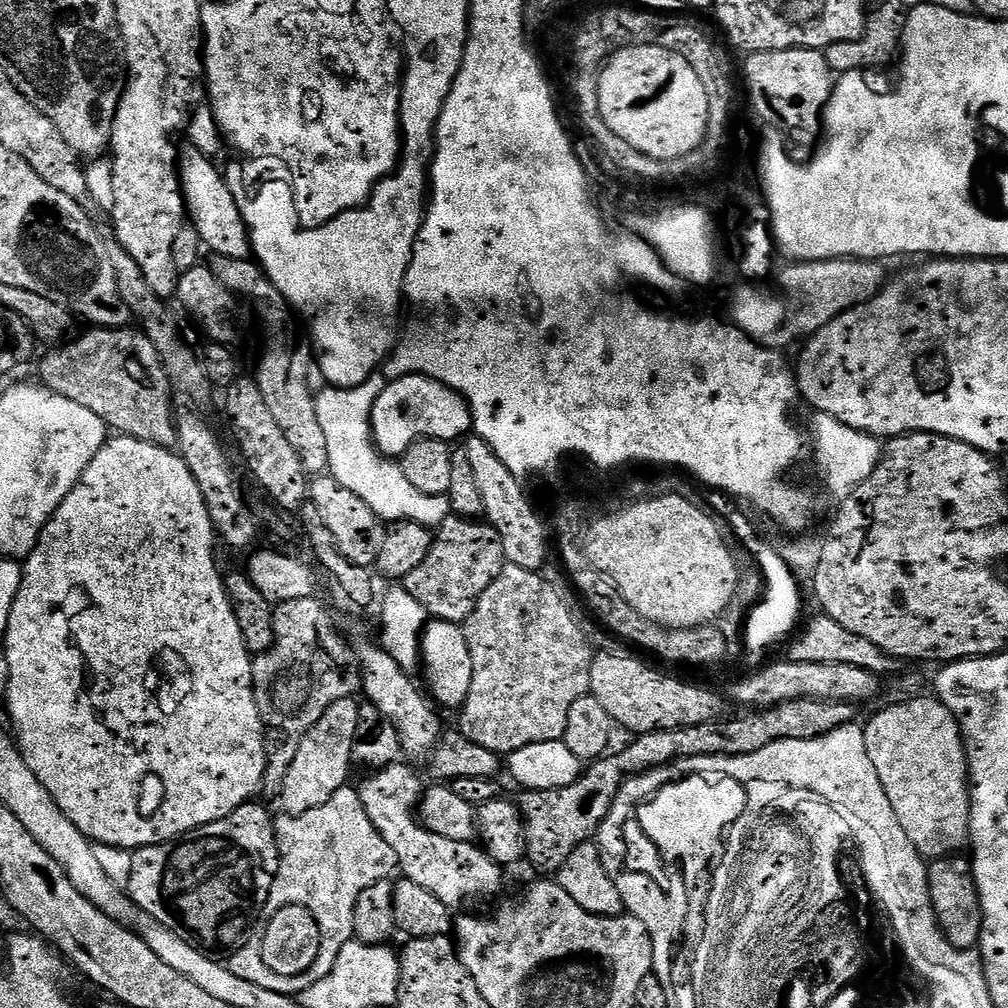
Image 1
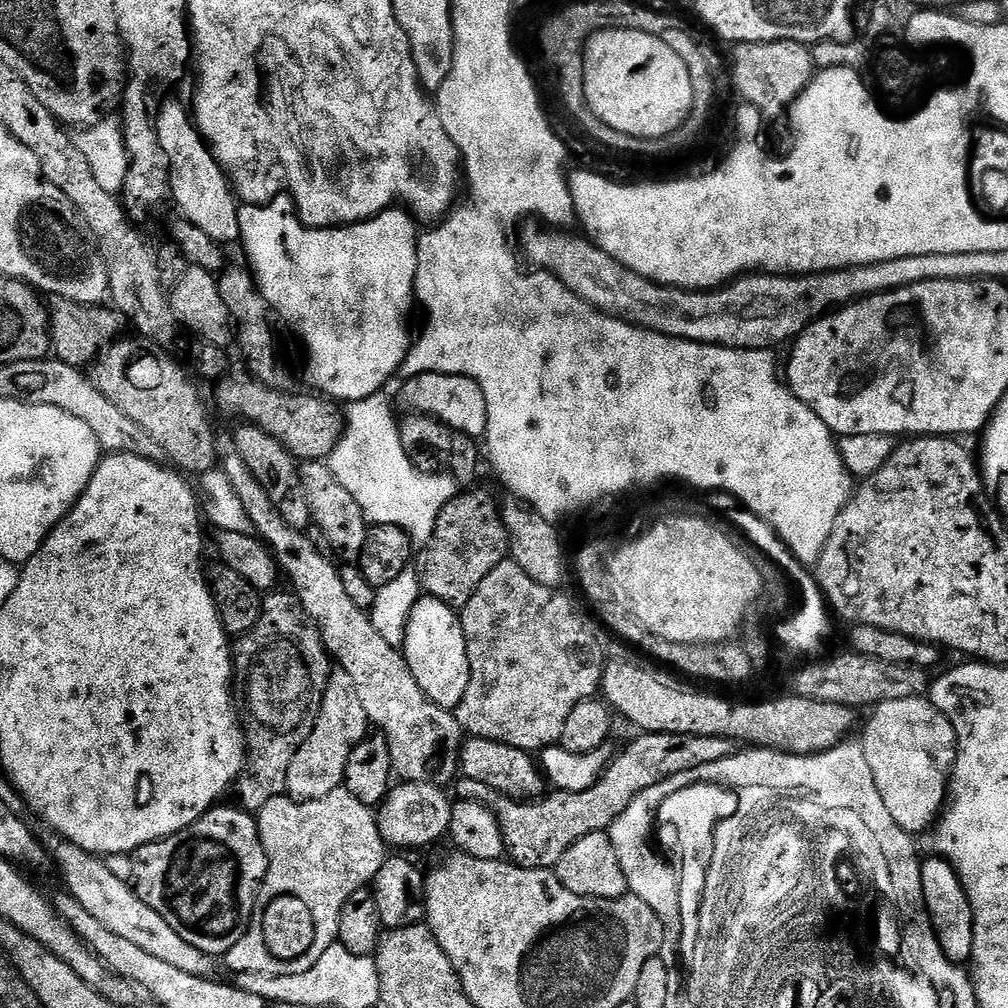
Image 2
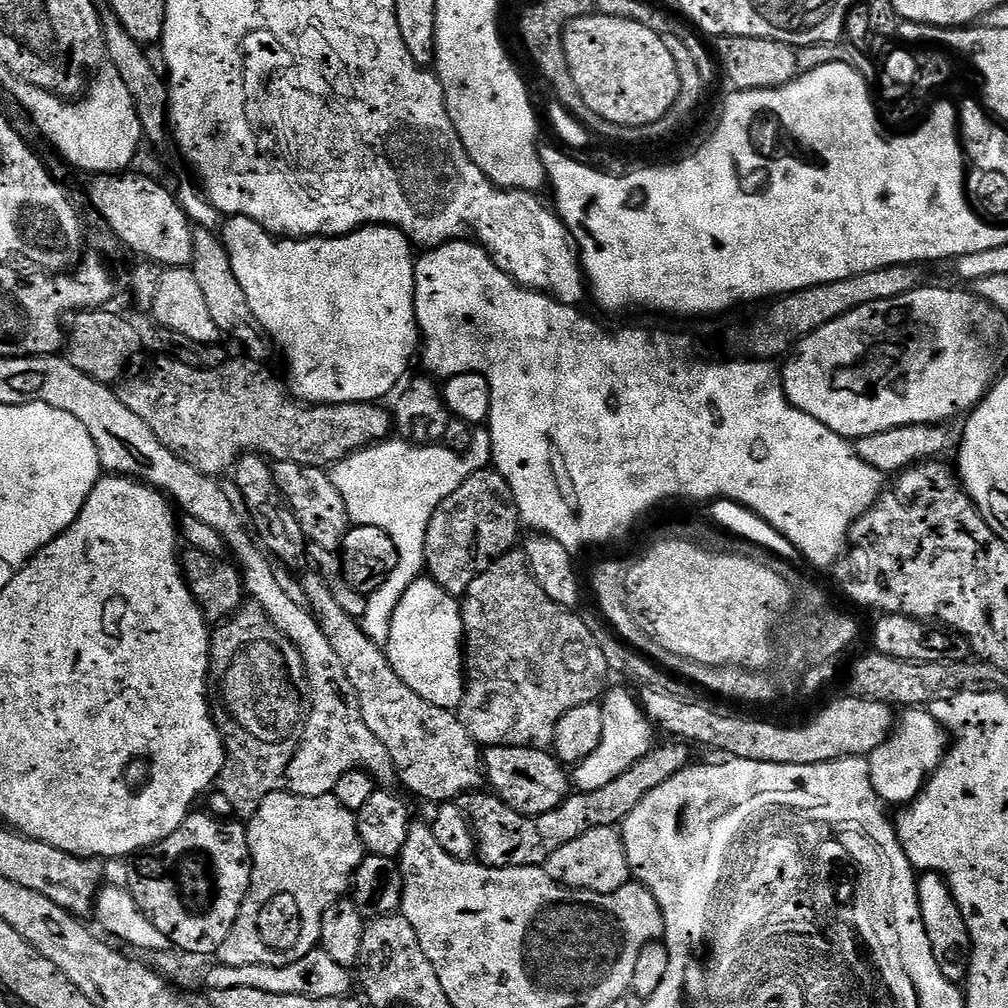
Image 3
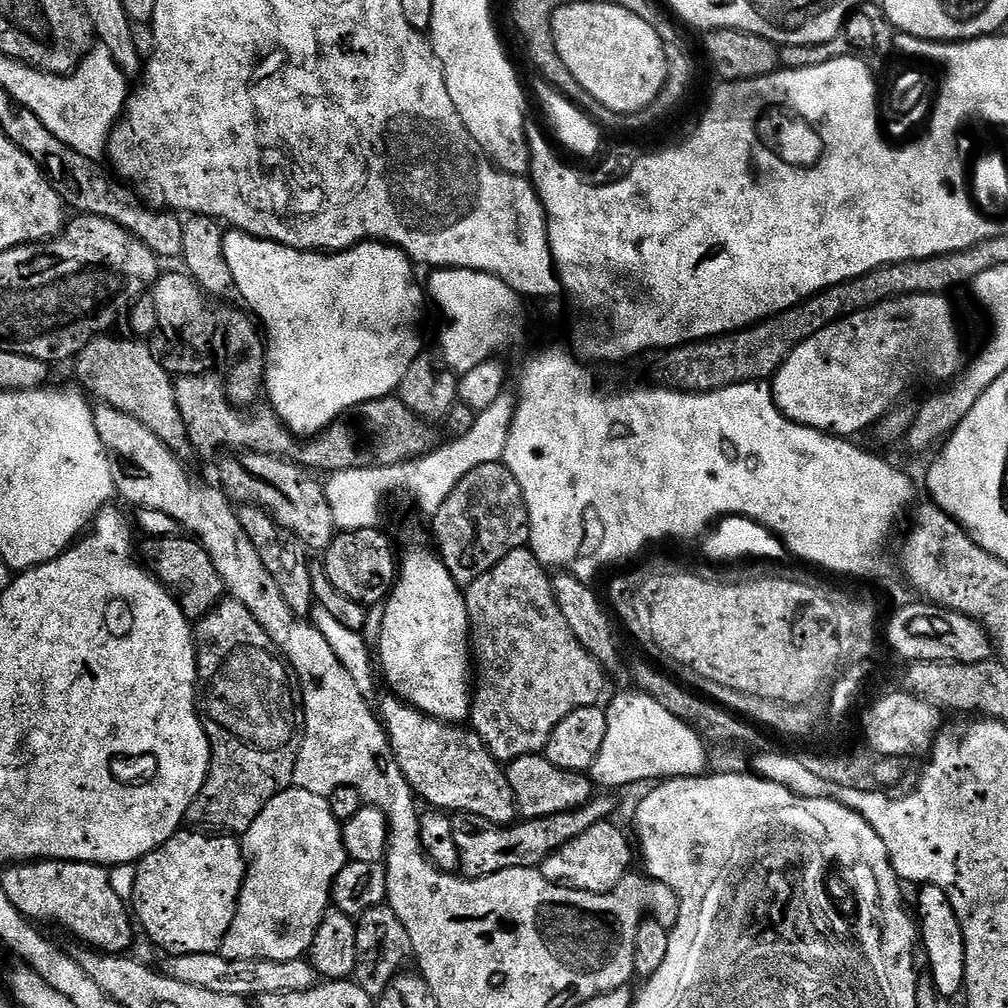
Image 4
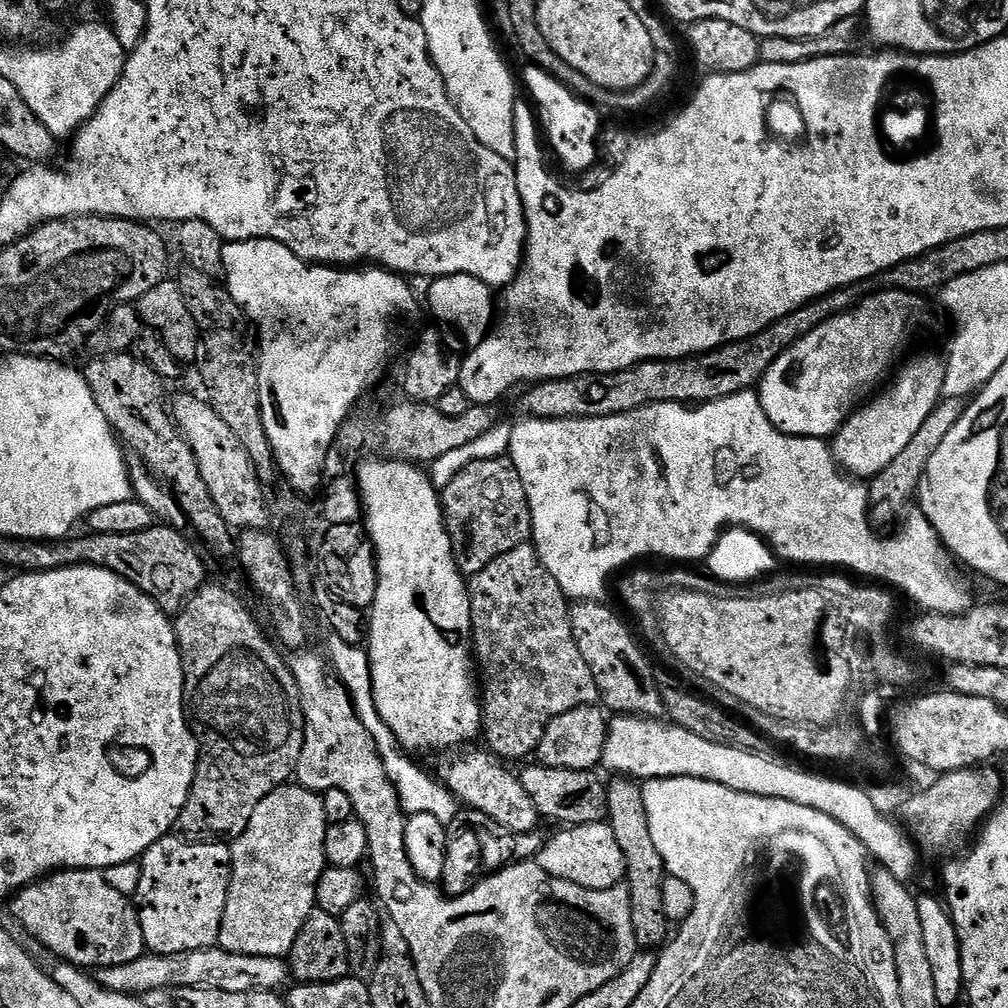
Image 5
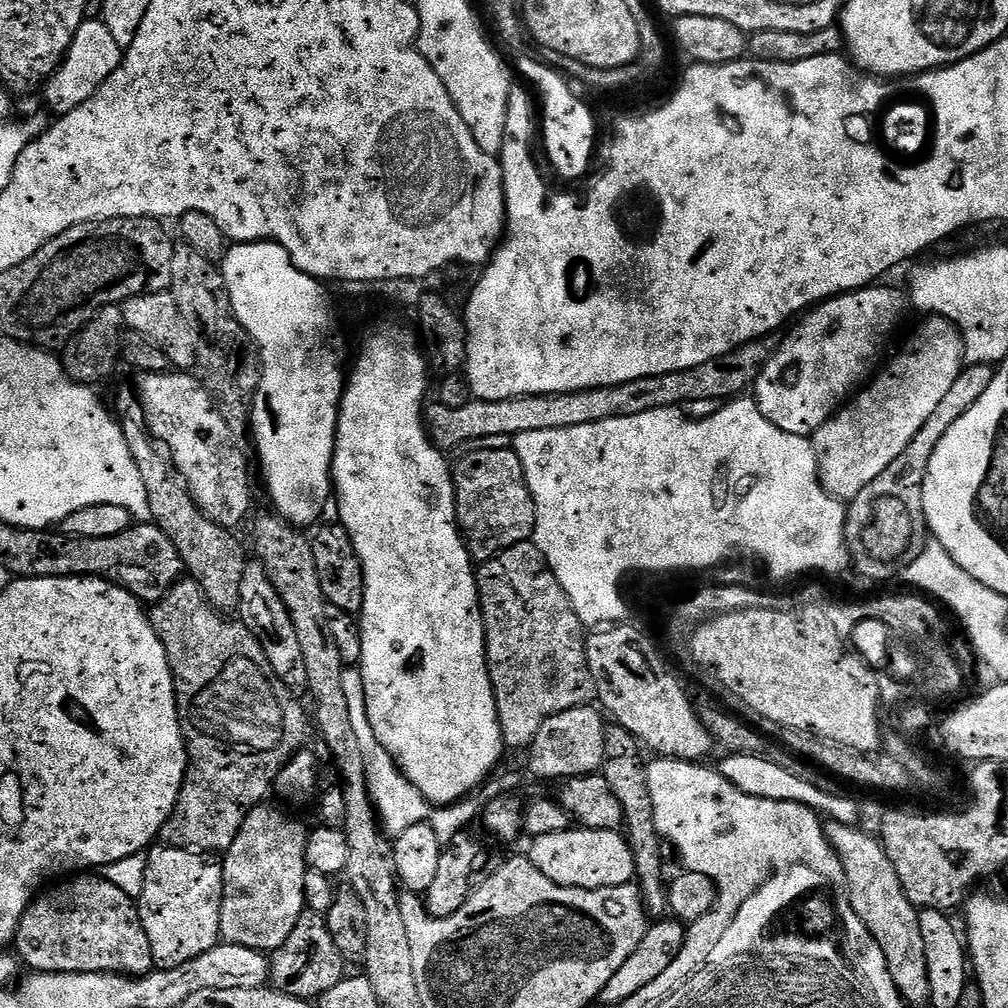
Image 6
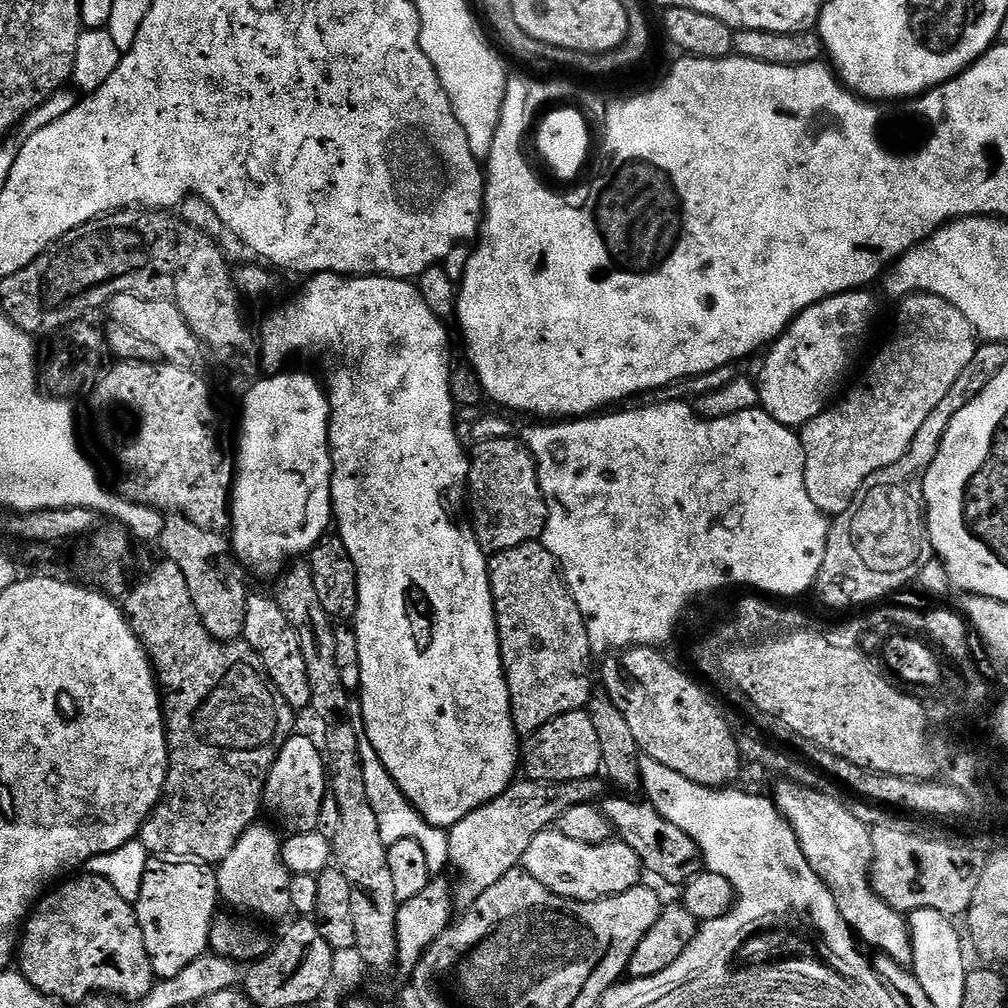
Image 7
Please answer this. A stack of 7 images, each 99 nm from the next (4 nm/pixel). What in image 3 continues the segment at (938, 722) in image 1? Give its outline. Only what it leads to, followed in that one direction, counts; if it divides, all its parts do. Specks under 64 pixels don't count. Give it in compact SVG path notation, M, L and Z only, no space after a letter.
M927 707L903 709L895 721L892 733L886 738L886 742L882 742L882 746L878 746L873 752L869 752L866 757L870 766L870 782L874 786L874 790L880 795L885 805L907 806L911 804L916 799L916 795L923 790L929 778L936 773L949 747L950 737L948 733L932 717L931 711Z

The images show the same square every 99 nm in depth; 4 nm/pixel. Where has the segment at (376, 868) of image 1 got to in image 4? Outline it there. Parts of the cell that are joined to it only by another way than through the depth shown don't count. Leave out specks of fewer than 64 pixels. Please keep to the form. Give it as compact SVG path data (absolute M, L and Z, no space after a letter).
M295 786L266 802L258 818L250 822L250 830L242 833L242 847L246 870L236 908L278 908L272 910L272 916L284 916L286 912L282 910L282 904L276 906L274 896L320 896L322 906L330 906L334 878L338 878L338 870L349 861L348 851L344 849L342 822L334 818L328 798Z

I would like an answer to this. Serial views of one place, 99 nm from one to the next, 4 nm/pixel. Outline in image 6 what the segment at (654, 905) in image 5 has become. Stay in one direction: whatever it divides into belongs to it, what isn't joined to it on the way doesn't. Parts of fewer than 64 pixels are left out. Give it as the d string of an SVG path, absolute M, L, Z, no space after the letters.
M612 722L606 727L606 750L604 751L604 767L602 775L606 782L610 782L610 790L614 790L614 798L618 798L619 805L622 806L624 815L623 835L628 841L630 850L634 854L634 877L635 883L640 890L640 896L644 900L644 907L652 918L660 918L669 911L668 906L668 887L666 878L664 880L664 852L660 849L662 845L662 828L661 825L654 822L654 801L650 798L650 786L648 785L648 769L646 760L640 757L642 745L635 736L627 732L620 724Z

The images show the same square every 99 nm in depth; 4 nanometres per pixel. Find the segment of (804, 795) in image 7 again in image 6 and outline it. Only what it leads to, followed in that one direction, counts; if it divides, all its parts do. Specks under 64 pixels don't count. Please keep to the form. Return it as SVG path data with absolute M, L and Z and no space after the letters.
M832 822L827 825L826 831L828 841L842 864L850 906L854 914L866 922L866 930L870 930L878 946L882 946L882 954L886 954L884 966L892 985L901 992L906 1005L927 1005L930 1000L930 974L926 966L926 942L922 938L920 912L910 898L906 898L883 843L875 835L868 835L851 824Z

